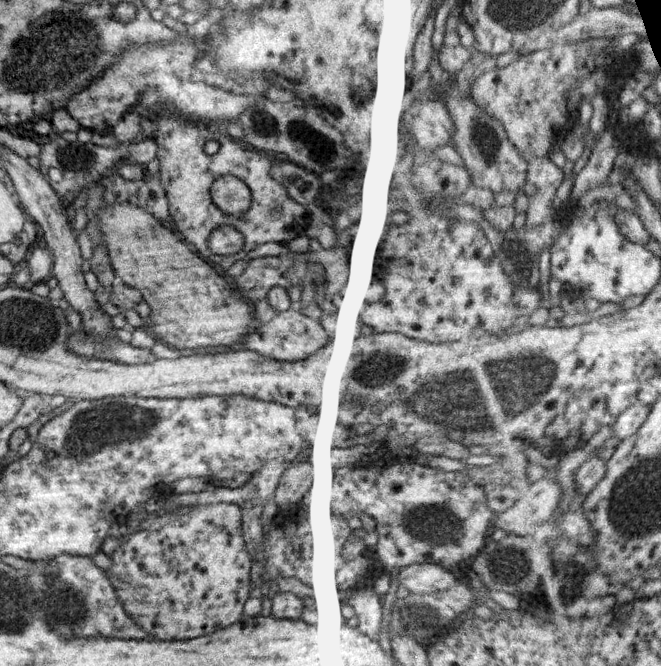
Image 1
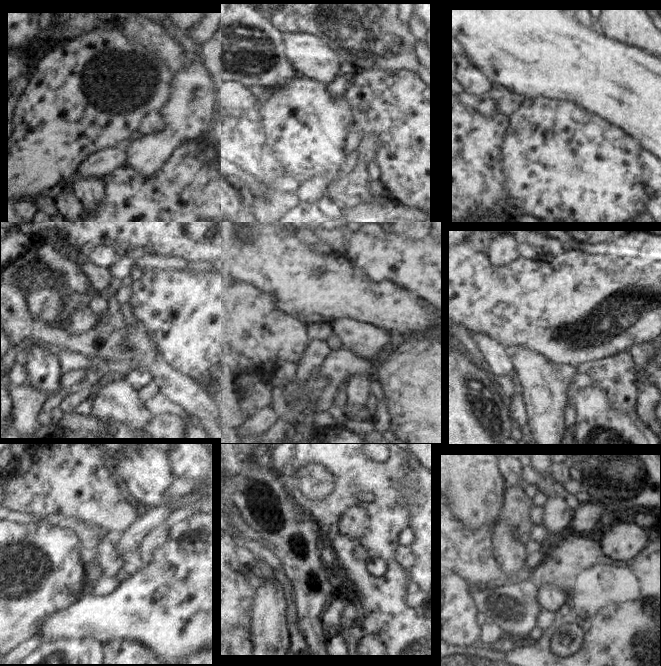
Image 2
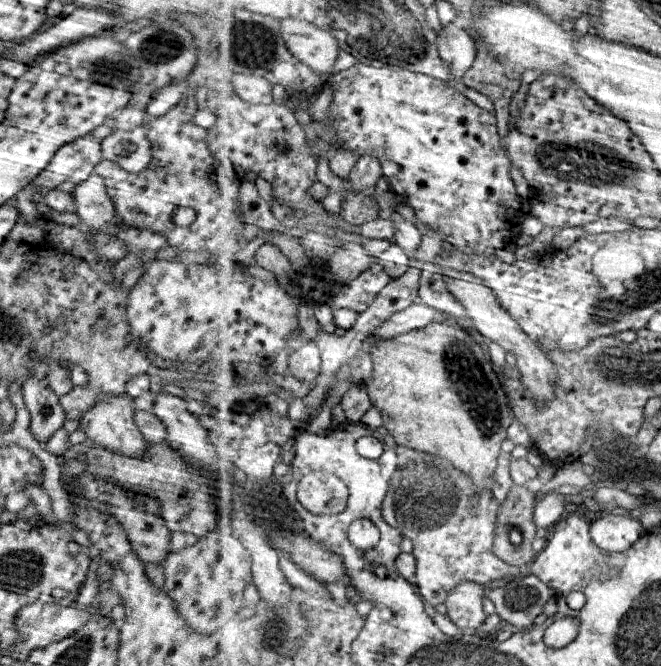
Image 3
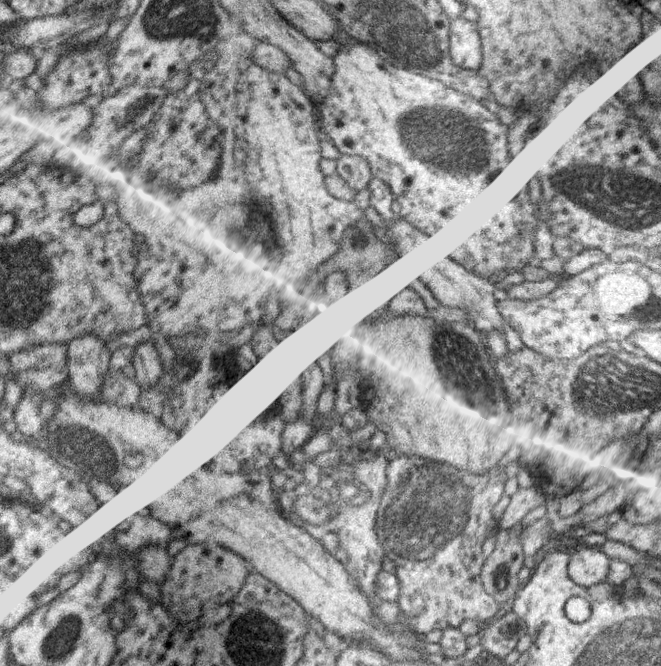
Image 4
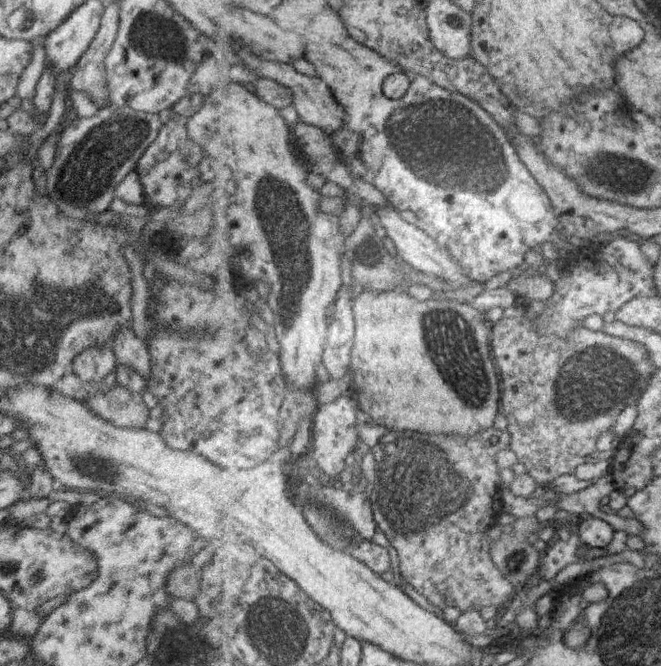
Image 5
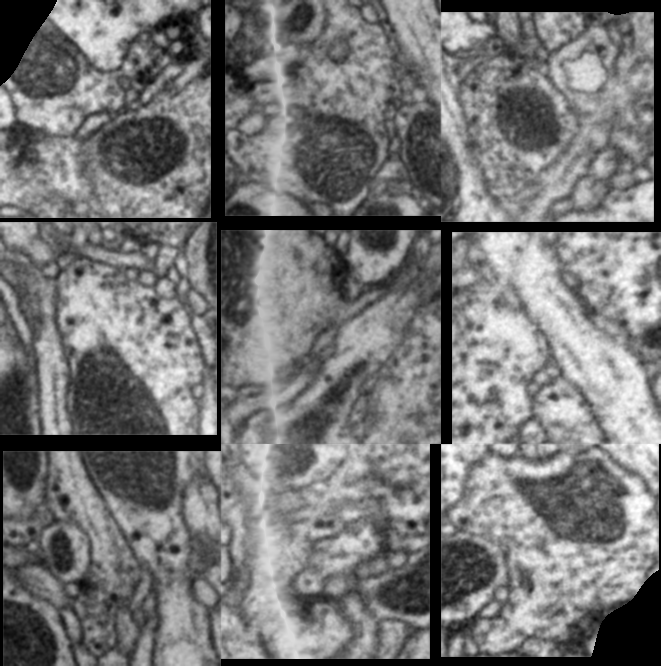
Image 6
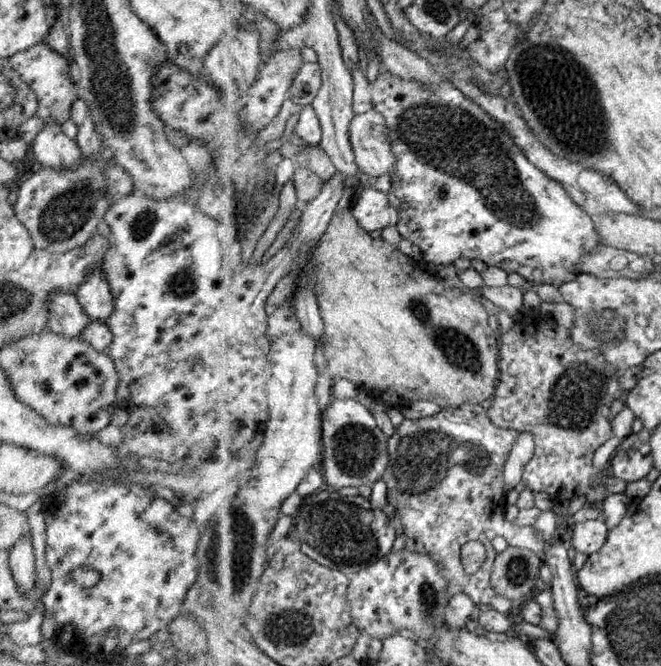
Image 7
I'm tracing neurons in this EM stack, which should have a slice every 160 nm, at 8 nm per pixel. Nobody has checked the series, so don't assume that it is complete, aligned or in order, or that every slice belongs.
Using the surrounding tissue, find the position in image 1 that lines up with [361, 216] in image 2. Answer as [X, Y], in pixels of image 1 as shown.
[346, 460]

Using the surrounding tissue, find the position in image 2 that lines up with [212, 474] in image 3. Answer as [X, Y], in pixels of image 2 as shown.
[203, 472]

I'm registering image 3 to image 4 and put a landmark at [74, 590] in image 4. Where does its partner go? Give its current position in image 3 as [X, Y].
[88, 599]

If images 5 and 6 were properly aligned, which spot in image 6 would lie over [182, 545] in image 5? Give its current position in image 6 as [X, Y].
[584, 241]

